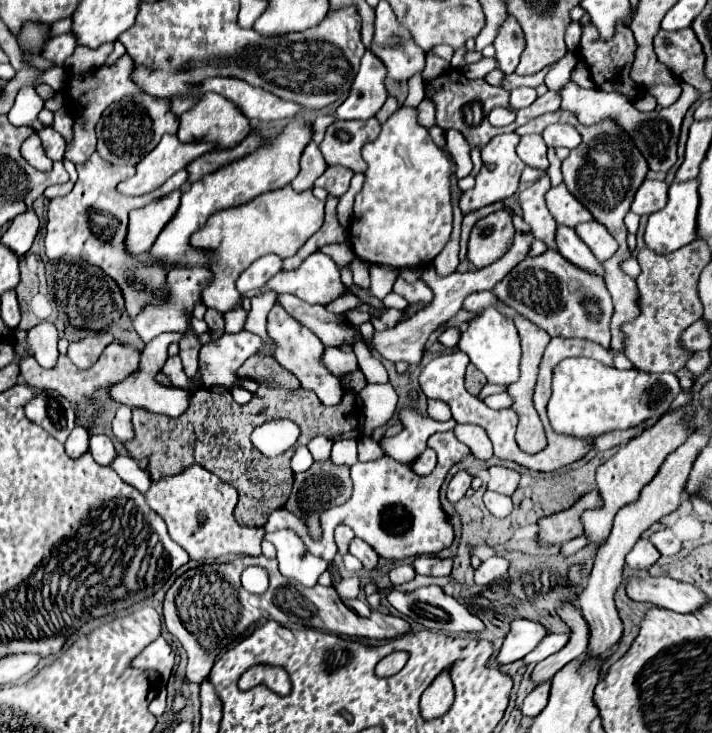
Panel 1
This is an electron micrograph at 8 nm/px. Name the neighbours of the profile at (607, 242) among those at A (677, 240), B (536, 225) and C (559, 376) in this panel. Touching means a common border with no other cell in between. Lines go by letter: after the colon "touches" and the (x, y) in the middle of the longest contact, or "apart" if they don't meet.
A: apart
B: apart
C: apart

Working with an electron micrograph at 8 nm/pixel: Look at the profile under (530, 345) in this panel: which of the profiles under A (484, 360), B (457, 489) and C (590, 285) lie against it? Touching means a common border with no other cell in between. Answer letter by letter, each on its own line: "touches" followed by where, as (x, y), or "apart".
A: touches (518, 331)
B: apart
C: touches (536, 324)

